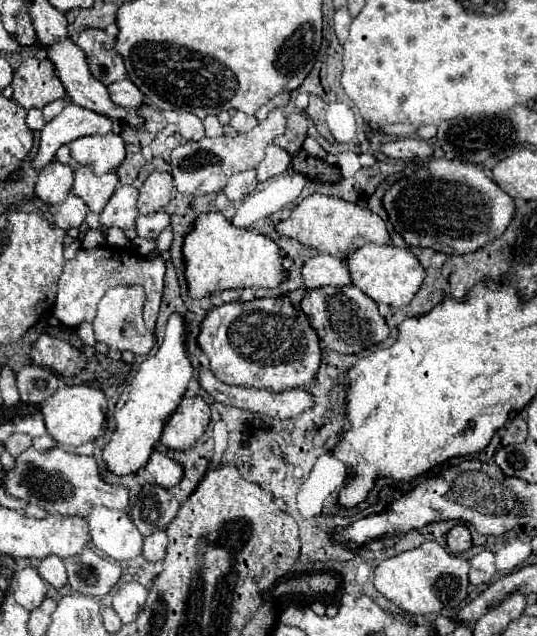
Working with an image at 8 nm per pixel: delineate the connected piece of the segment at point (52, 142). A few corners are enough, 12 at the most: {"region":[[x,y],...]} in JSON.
{"region":[[69,104],[41,130],[29,166],[41,170],[81,136],[107,134],[107,116]]}

